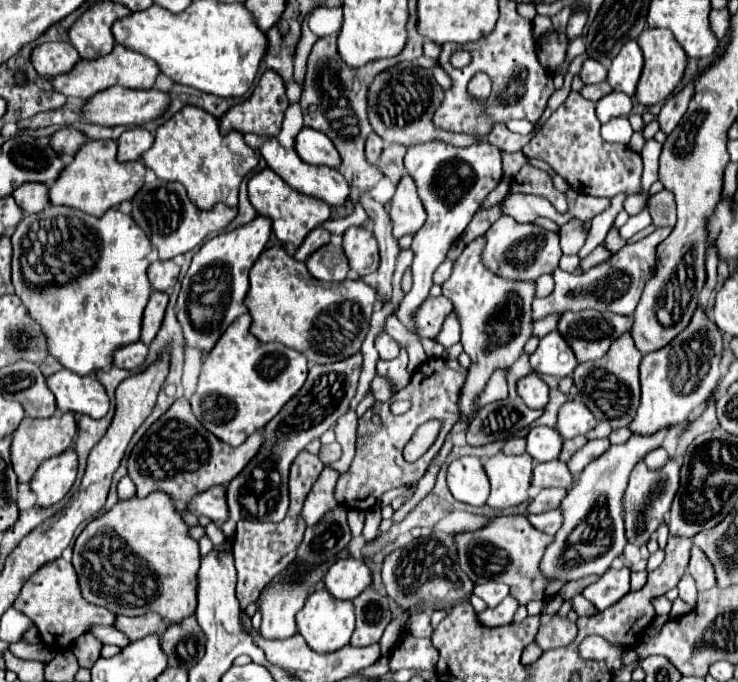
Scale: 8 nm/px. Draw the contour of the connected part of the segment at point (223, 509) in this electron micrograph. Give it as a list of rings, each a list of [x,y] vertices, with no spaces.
[[[210,487],[202,495],[194,497],[188,503],[188,509],[192,509],[196,515],[206,515],[214,523],[224,523],[228,521],[228,503],[226,503],[226,487]]]

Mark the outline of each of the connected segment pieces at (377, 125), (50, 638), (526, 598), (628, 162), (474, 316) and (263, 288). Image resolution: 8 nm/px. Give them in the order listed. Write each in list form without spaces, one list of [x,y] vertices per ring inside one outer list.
[[[402,61],[396,67],[380,73],[372,81],[370,93],[368,93],[368,117],[370,117],[374,131],[386,143],[400,143],[404,147],[426,143],[432,139],[440,139],[454,147],[468,147],[472,143],[482,141],[482,135],[452,133],[452,131],[436,129],[432,123],[432,115],[436,107],[440,107],[440,99],[444,99],[444,89],[436,83],[432,71],[416,67],[410,61]]]
[[[62,557],[54,563],[44,565],[40,571],[36,571],[28,583],[24,583],[18,599],[14,601],[14,609],[22,611],[32,619],[32,623],[38,627],[40,639],[52,649],[52,651],[66,651],[72,647],[72,643],[90,631],[92,625],[106,625],[114,627],[116,615],[104,607],[92,605],[80,595],[80,585],[76,571],[72,563],[64,561]]]
[[[524,515],[496,517],[490,521],[488,527],[480,531],[456,535],[460,567],[472,579],[472,583],[506,583],[510,587],[510,595],[518,601],[518,605],[528,605],[530,601],[544,601],[550,597],[548,585],[552,583],[552,579],[540,573],[540,559],[548,543],[552,543],[552,537],[542,531],[536,531],[532,523],[524,519]]]
[[[572,91],[568,99],[548,117],[542,131],[522,149],[526,157],[542,159],[566,179],[576,193],[612,199],[618,193],[640,193],[642,159],[626,145],[612,145],[600,137],[600,121],[594,113],[594,103]]]
[[[484,237],[474,239],[464,253],[454,263],[454,271],[450,279],[442,285],[444,297],[448,297],[462,323],[462,345],[464,351],[472,359],[472,367],[468,371],[468,379],[460,397],[460,415],[476,417],[474,399],[486,387],[488,377],[494,369],[510,367],[522,353],[524,343],[532,335],[532,299],[534,299],[534,283],[530,281],[508,281],[498,275],[492,275],[480,259],[484,247]]]
[[[278,245],[262,251],[250,269],[250,291],[244,303],[252,315],[250,331],[258,341],[278,341],[300,351],[312,363],[336,363],[360,351],[374,301],[376,291],[362,279],[322,283],[308,273],[306,263],[296,261]]]

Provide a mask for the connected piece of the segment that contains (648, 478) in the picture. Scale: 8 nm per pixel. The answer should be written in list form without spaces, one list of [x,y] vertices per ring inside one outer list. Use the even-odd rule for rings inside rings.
[[[668,459],[668,463],[656,471],[648,469],[644,463],[638,463],[628,481],[628,489],[624,493],[624,519],[626,519],[626,539],[634,545],[646,545],[650,537],[656,533],[660,523],[664,523],[664,515],[670,509],[670,503],[680,485],[680,463],[676,459]]]

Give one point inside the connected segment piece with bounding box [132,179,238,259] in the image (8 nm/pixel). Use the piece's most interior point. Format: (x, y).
(174, 225)

